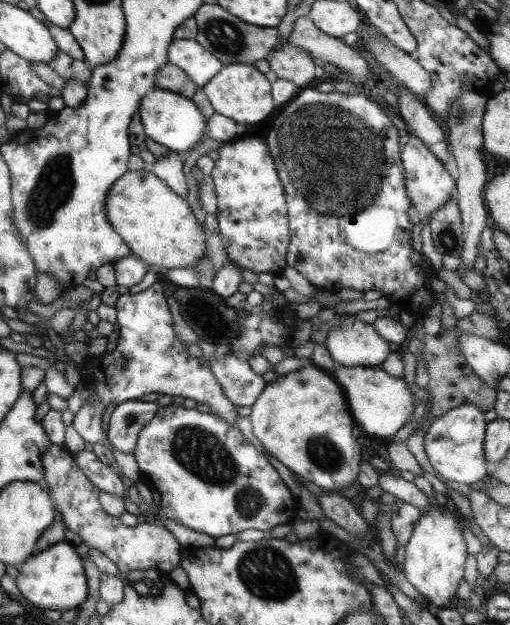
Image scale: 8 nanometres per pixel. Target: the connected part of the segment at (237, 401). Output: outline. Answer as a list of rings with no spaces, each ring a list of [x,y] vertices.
[[[233,353],[208,358],[208,362],[211,366],[210,370],[212,370],[212,374],[214,374],[214,378],[216,378],[216,381],[220,384],[224,394],[228,397],[228,400],[231,400],[236,406],[252,406],[267,386],[262,376],[253,372],[248,361],[242,362],[242,360]]]

